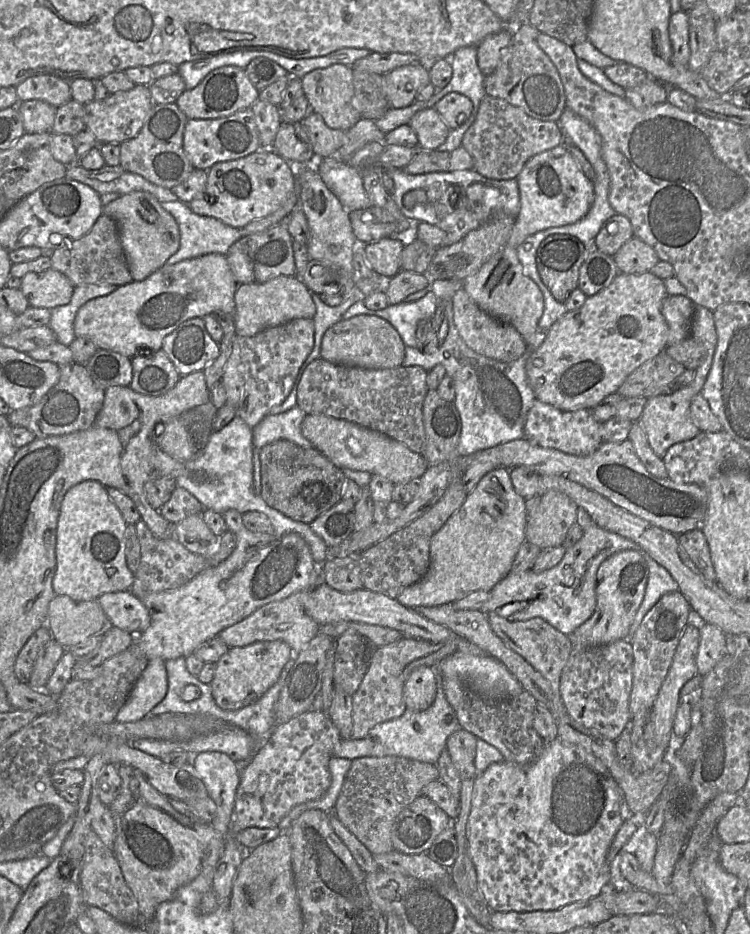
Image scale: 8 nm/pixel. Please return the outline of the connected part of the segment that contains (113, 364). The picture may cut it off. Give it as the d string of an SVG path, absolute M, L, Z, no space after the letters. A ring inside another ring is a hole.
M98 349L85 367L94 384L103 390L111 386L129 386L132 380L131 359L117 352Z

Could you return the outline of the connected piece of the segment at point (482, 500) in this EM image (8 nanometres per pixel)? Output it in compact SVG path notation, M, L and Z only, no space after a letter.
M499 466L485 474L468 493L462 506L431 537L428 571L419 581L402 590L397 601L409 608L432 607L452 604L478 590L490 592L510 573L518 550L526 541L528 515L525 503L526 499L515 492L507 468Z

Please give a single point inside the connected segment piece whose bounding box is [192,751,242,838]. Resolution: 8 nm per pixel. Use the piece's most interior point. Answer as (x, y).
(221, 775)

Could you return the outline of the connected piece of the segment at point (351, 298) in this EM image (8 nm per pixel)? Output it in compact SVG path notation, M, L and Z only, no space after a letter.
M355 285L347 298L339 306L328 306L320 299L319 295L316 293L311 293L313 302L316 306L316 312L313 317L314 321L314 347L308 357L306 358L304 364L299 370L299 377L302 374L304 368L312 361L317 359L320 354L321 341L323 334L334 324L342 320L344 313L356 302L364 301L367 297L362 291L360 291Z

